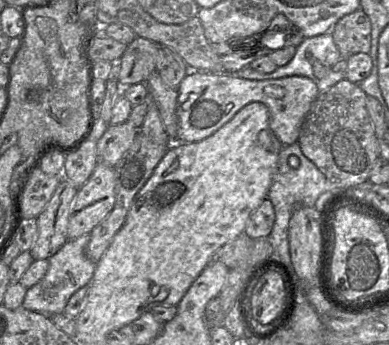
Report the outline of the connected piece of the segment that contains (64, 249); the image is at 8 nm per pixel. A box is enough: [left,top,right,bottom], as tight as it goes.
[21,234,96,315]

